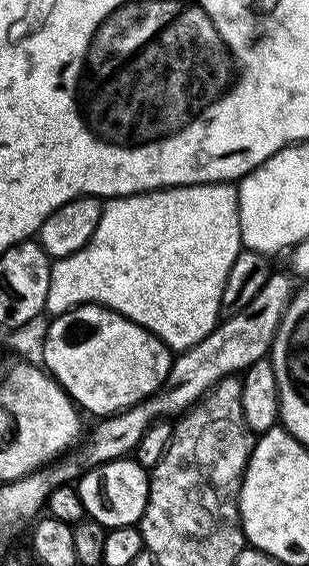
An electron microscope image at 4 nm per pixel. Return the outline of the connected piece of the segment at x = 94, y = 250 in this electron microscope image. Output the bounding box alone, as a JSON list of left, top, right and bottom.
[44,182,242,352]

